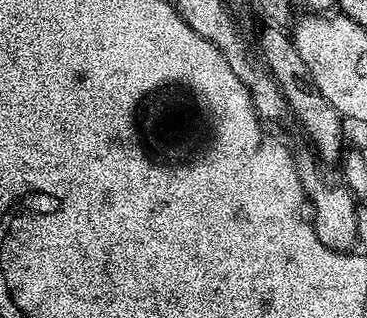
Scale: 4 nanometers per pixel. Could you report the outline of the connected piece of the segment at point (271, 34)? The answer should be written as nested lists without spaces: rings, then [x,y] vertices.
[[[266,25],[263,29],[262,36],[258,39],[258,47],[262,50],[264,66],[273,75],[292,119],[294,115],[295,121],[302,126],[303,133],[310,138],[315,153],[326,163],[334,163],[338,158],[339,162],[344,155],[344,150],[342,151],[344,120],[338,110],[314,88],[304,61],[300,61],[300,53],[296,53],[293,38],[282,31],[285,30],[278,25]]]

